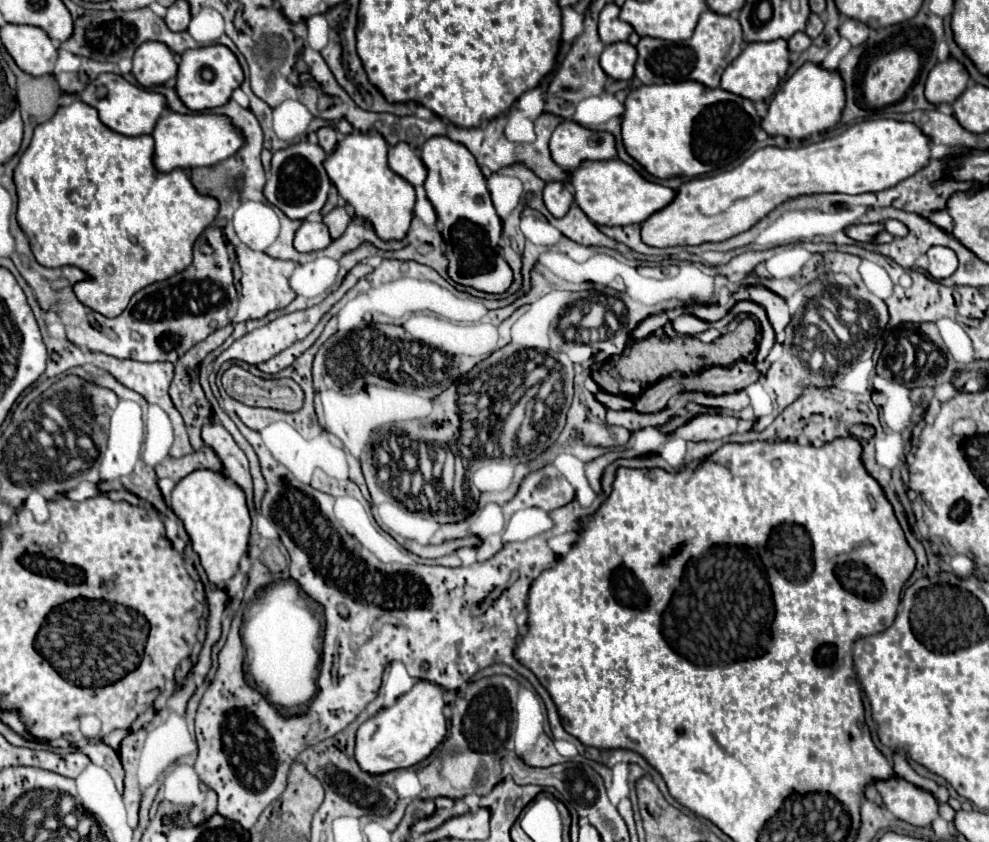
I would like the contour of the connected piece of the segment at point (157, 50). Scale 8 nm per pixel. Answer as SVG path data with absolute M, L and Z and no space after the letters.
M144 42L132 58L132 74L144 88L166 84L178 74L178 64L170 48L162 42Z

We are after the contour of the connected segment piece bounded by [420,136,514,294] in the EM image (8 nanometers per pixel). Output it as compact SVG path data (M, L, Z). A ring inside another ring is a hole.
M434 136L422 146L420 154L428 176L424 182L426 196L432 202L438 222L442 224L442 240L446 244L444 256L448 260L448 278L464 288L472 288L484 294L504 294L514 282L510 264L500 248L502 218L498 216L486 178L476 164L476 158L454 140L446 136Z

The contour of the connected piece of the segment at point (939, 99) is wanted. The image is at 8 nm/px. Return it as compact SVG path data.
M952 58L938 62L930 70L926 80L926 88L924 88L926 100L934 106L952 104L964 92L966 82L968 82L968 72L960 62Z

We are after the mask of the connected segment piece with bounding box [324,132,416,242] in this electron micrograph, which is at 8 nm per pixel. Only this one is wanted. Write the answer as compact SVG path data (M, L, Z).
M378 132L350 134L342 142L338 142L336 150L324 162L324 168L332 184L338 188L342 200L354 208L356 218L370 222L376 236L384 242L406 238L416 204L412 184L390 170L386 162L386 152L388 144Z

